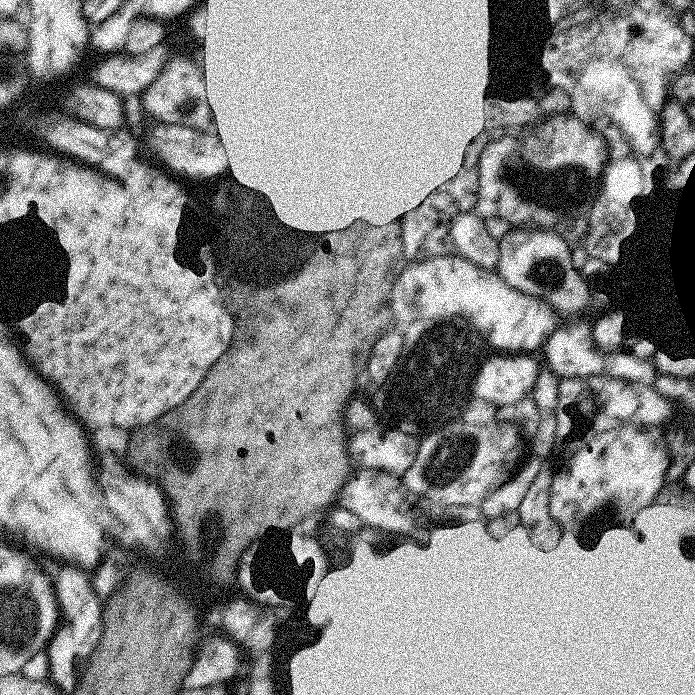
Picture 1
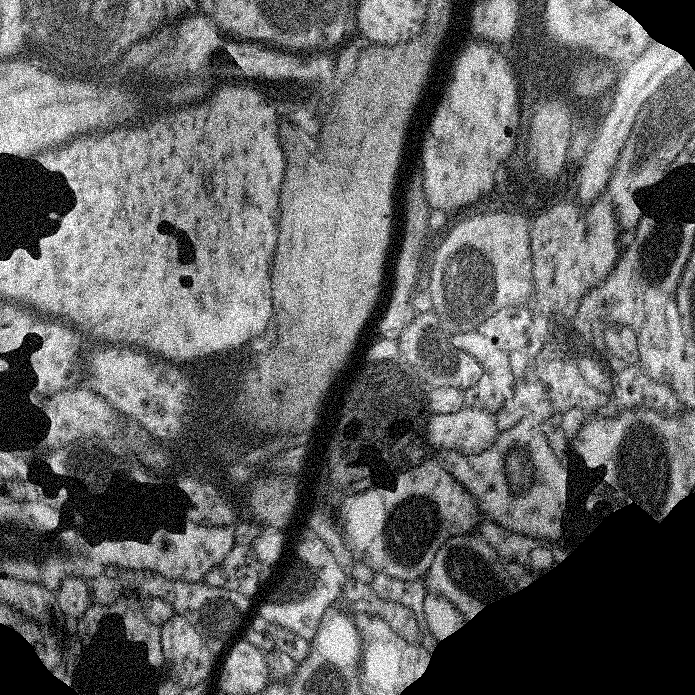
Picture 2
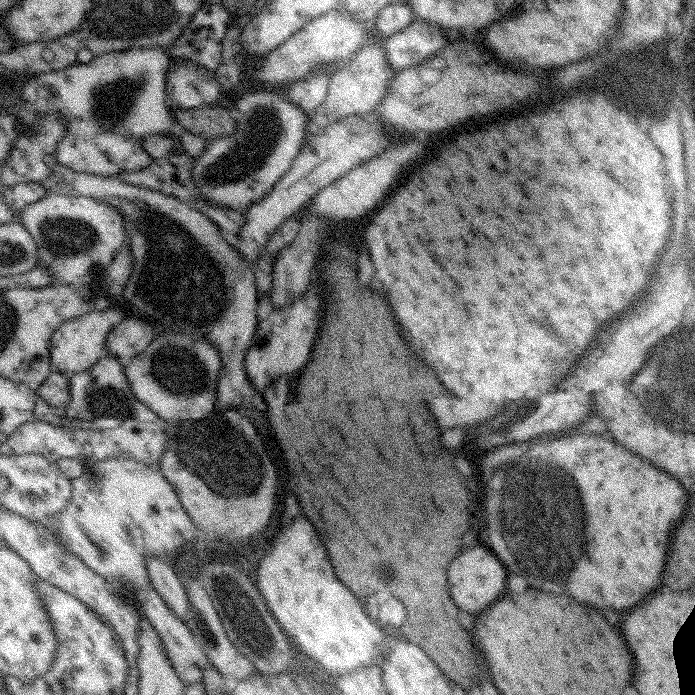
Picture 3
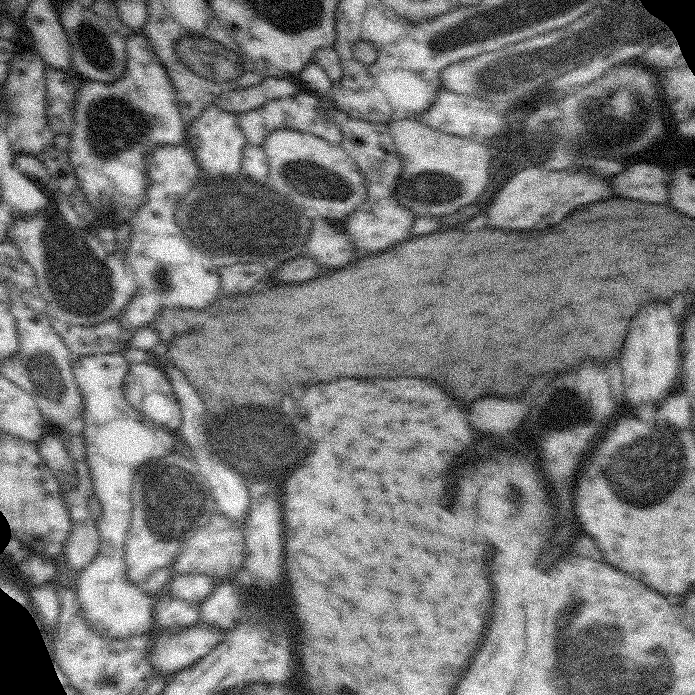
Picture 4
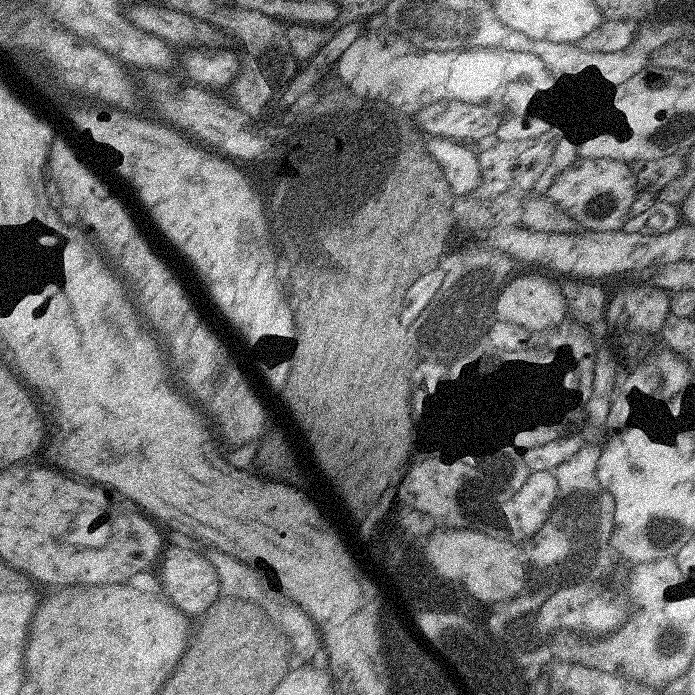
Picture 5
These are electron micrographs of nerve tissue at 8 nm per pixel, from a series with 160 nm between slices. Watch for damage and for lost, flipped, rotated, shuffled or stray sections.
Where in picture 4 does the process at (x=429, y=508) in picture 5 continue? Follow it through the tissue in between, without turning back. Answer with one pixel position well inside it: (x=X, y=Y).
(x=381, y=221)

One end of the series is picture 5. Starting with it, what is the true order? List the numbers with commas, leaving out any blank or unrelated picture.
5, 1, 4, 2, 3

